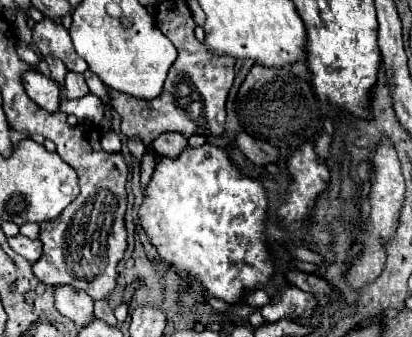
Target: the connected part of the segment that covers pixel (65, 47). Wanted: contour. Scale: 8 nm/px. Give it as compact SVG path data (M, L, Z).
M43 18L41 22L37 22L33 28L33 40L43 56L61 58L71 72L85 72L87 70L87 62L77 56L73 44L71 44L69 30L65 30L55 20Z

